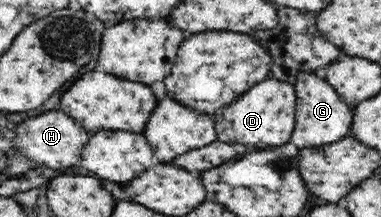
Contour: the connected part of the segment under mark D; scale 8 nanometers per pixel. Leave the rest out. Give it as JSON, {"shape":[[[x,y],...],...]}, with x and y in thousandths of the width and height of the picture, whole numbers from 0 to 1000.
{"shape":[[[711,350],[654,401],[627,452],[554,530],[570,645],[643,673],[727,673],[753,664],[774,581],[777,424],[772,392]]]}

